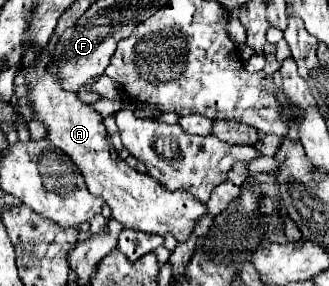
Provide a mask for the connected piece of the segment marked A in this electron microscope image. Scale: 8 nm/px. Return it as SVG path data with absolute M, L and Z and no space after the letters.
M52 35L48 49L36 59L30 47L24 47L24 63L22 75L30 83L28 99L34 105L36 119L48 125L48 139L54 147L62 149L82 171L90 193L102 197L108 207L112 209L112 217L122 223L126 229L136 229L144 233L158 233L166 235L172 233L178 243L188 241L190 233L194 231L200 217L208 213L208 207L200 203L190 193L182 191L168 191L154 181L154 177L146 173L138 173L136 169L128 167L126 161L118 159L116 149L112 143L108 145L106 127L102 125L102 115L96 113L90 105L82 103L78 95L66 93L50 73L46 73L46 57L50 57L50 49L54 49L54 41L58 37Z

